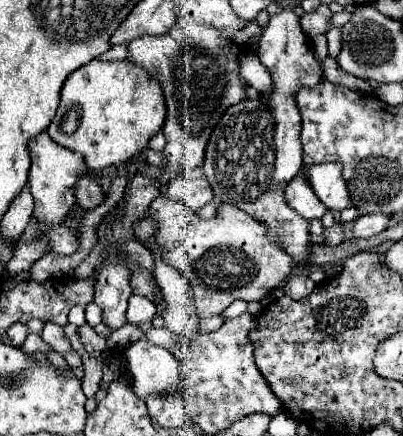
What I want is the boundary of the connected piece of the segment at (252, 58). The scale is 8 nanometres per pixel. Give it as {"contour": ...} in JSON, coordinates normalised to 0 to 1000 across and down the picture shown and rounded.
{"contour":[[[598,124],[598,174],[608,174],[608,183],[643,211],[672,211],[682,202],[667,161],[633,124]]]}

